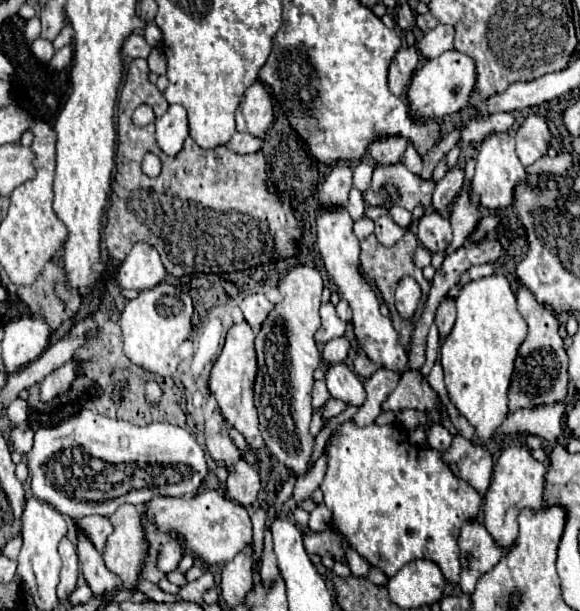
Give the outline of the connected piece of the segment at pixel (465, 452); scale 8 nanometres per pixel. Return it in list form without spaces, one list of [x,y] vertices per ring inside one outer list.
[[[456,434],[452,438],[452,446],[440,452],[440,458],[478,494],[484,494],[488,490],[492,478],[492,456],[486,448],[474,448],[464,436]]]

